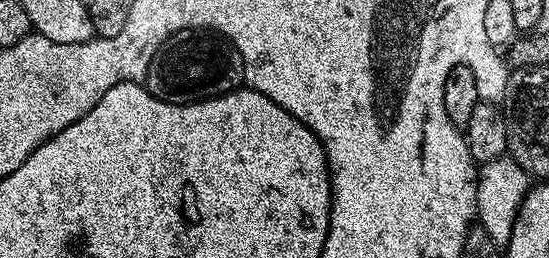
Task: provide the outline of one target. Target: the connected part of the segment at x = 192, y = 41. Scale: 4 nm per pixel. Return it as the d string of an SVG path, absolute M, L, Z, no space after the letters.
M199 27L182 29L152 52L146 86L149 93L167 103L197 103L241 90L245 86L244 62L235 45L223 35Z

